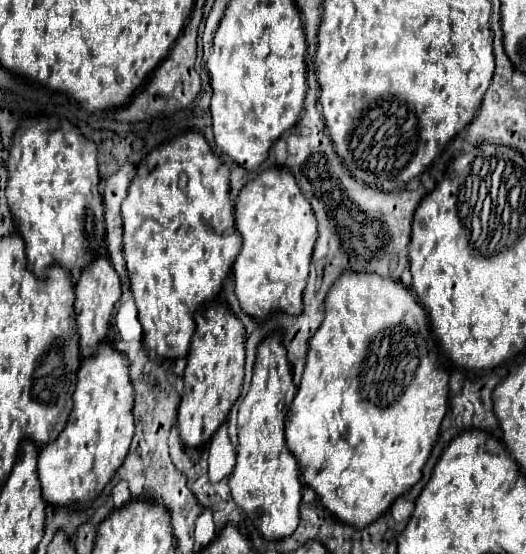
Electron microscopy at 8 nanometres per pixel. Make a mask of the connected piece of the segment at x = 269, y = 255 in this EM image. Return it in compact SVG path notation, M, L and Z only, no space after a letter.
M270 168L250 180L236 202L236 226L242 234L242 252L234 262L234 282L242 310L256 320L266 320L272 312L284 312L290 316L300 314L304 306L302 294L310 270L312 248L316 242L316 218L310 202L300 194L294 176L286 168Z

